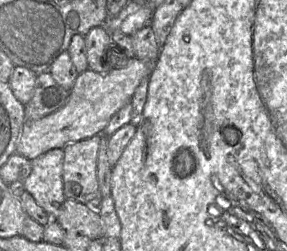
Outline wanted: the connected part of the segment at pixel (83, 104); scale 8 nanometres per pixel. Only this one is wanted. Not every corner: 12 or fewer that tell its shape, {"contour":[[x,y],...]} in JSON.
{"contour":[[154,61],[78,74],[63,107],[26,120],[29,160],[104,133]]}

